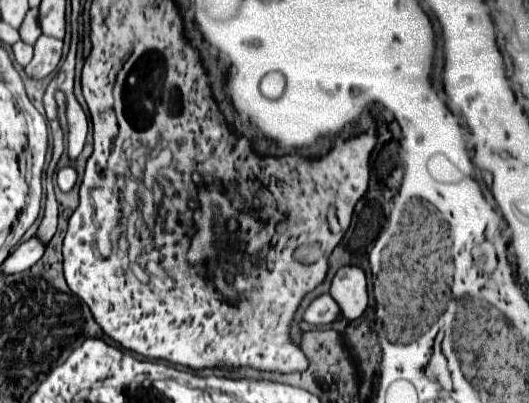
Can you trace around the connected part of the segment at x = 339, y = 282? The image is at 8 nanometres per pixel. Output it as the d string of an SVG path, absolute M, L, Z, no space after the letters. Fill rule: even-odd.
M344 266L332 280L330 294L340 304L346 320L356 320L368 308L368 280L360 266Z

